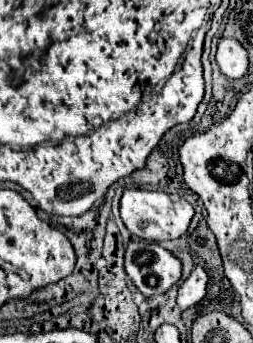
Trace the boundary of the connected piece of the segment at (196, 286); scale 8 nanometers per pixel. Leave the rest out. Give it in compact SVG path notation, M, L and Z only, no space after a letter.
M195 266L195 270L191 272L191 276L187 280L183 280L181 288L179 288L179 296L177 296L177 304L181 310L189 310L191 306L199 304L205 294L207 294L207 274L201 266Z

